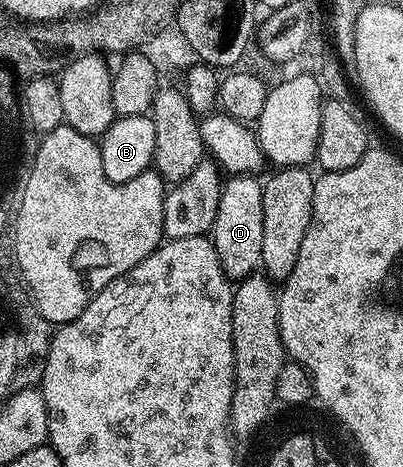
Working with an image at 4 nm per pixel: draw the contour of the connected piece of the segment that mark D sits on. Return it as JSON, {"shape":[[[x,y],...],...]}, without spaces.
{"shape":[[[232,175],[223,183],[211,239],[218,259],[221,260],[222,270],[232,280],[247,278],[260,267],[263,239],[262,192],[262,183],[254,175]]]}

